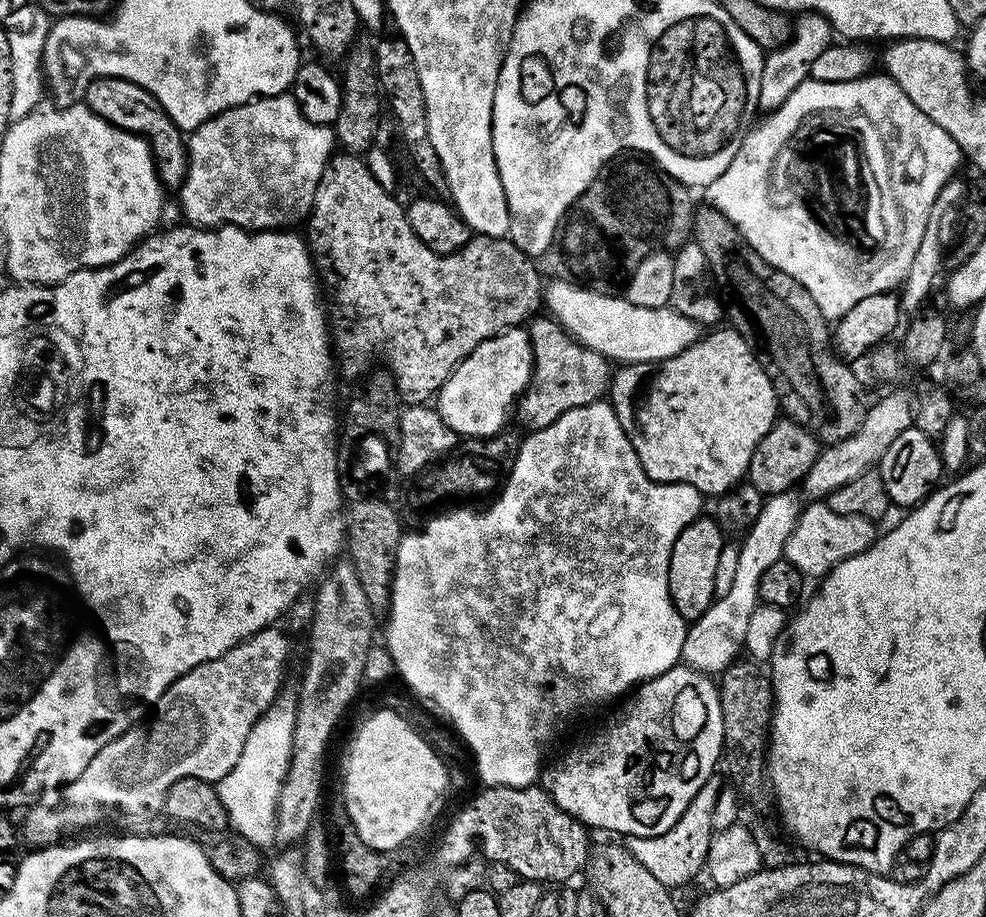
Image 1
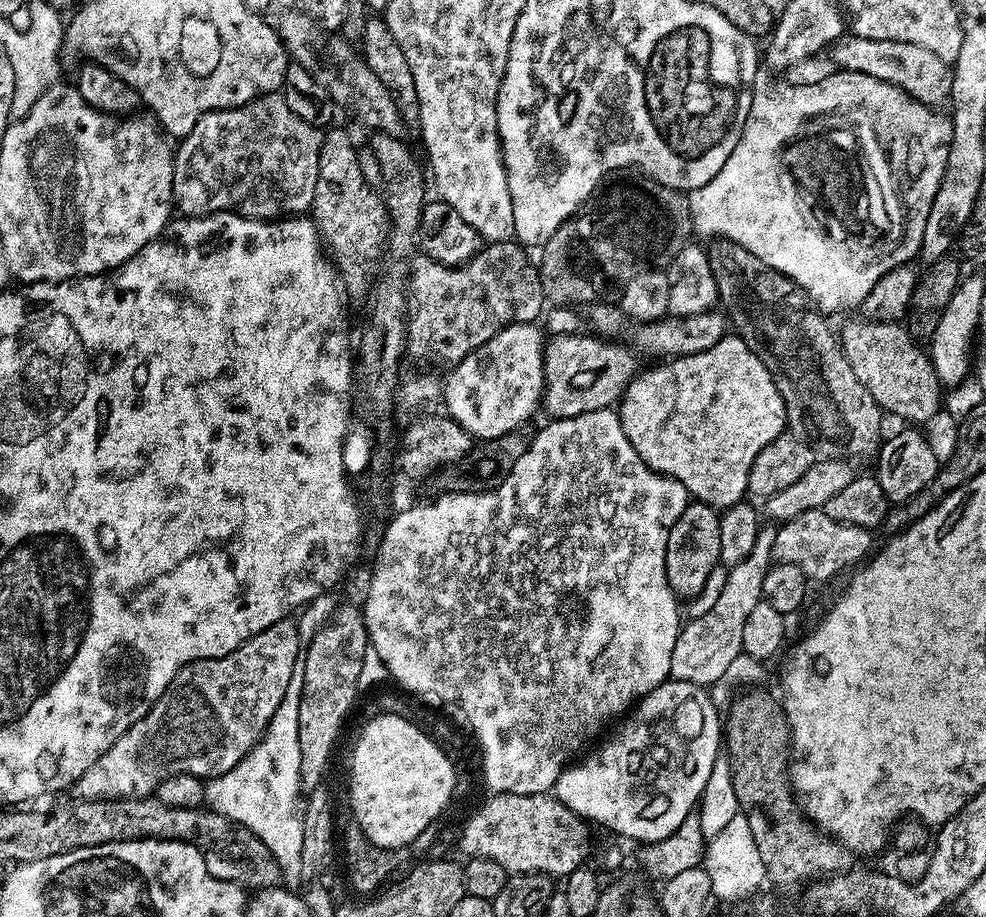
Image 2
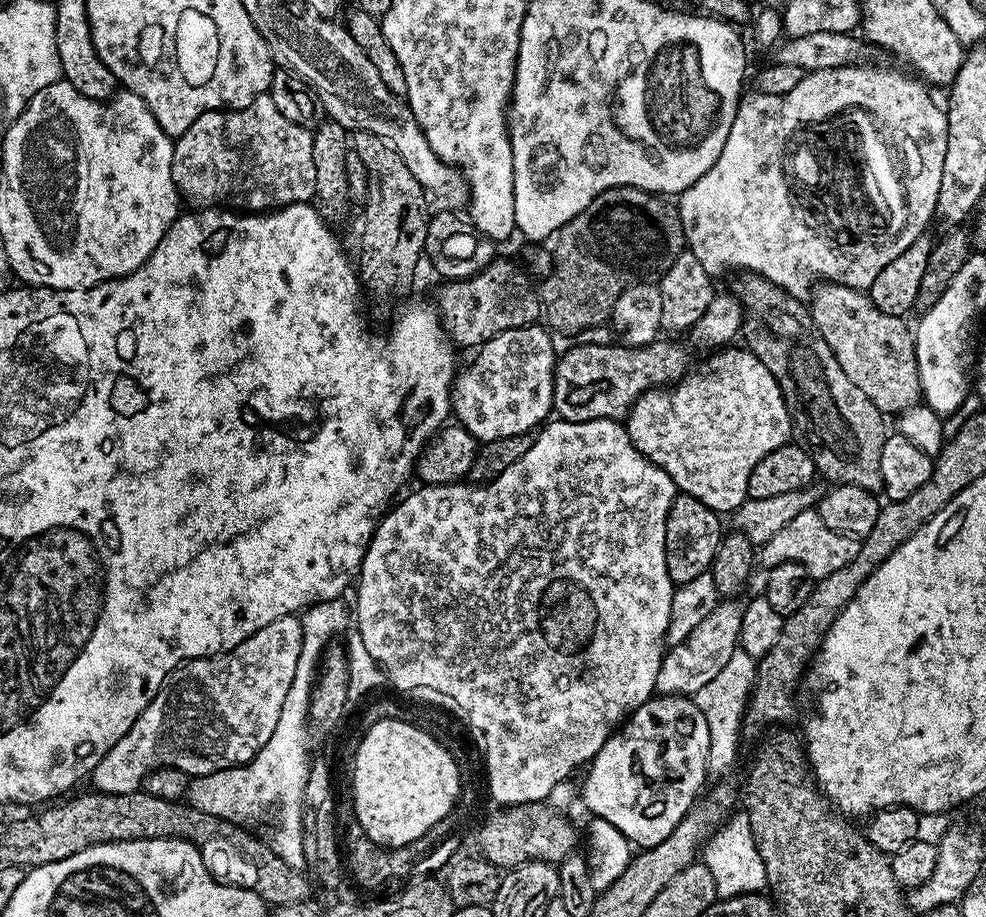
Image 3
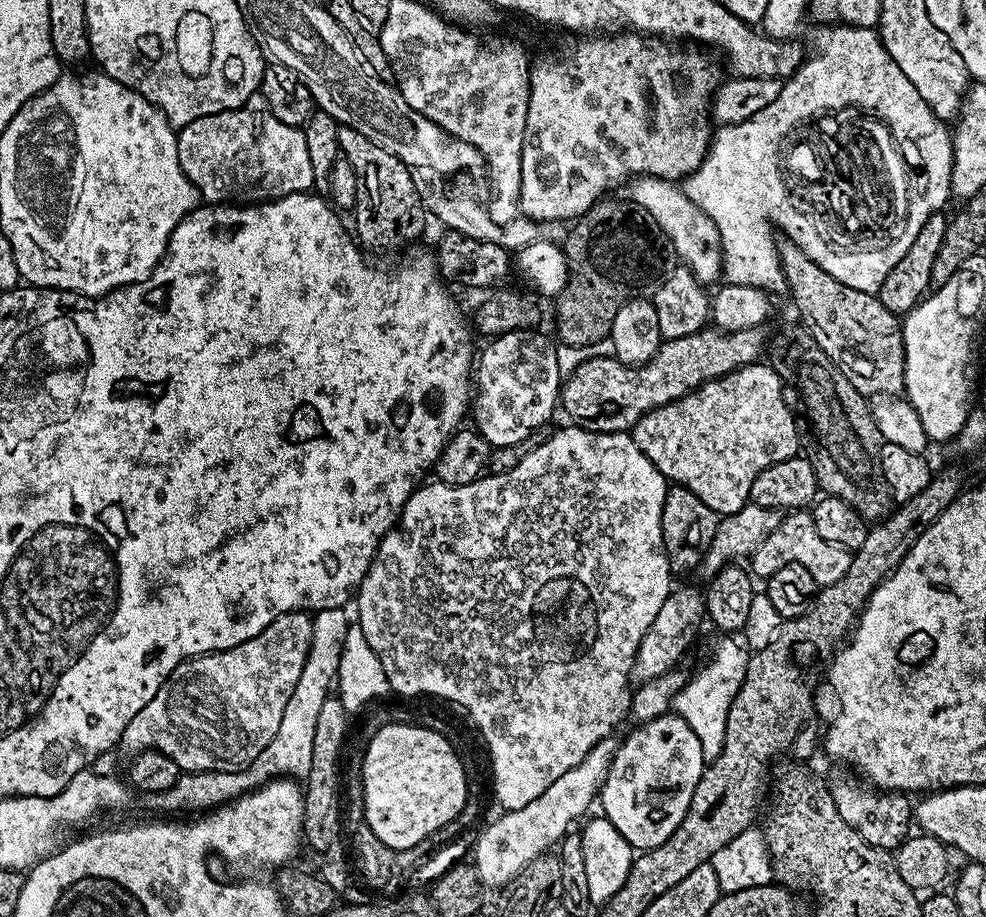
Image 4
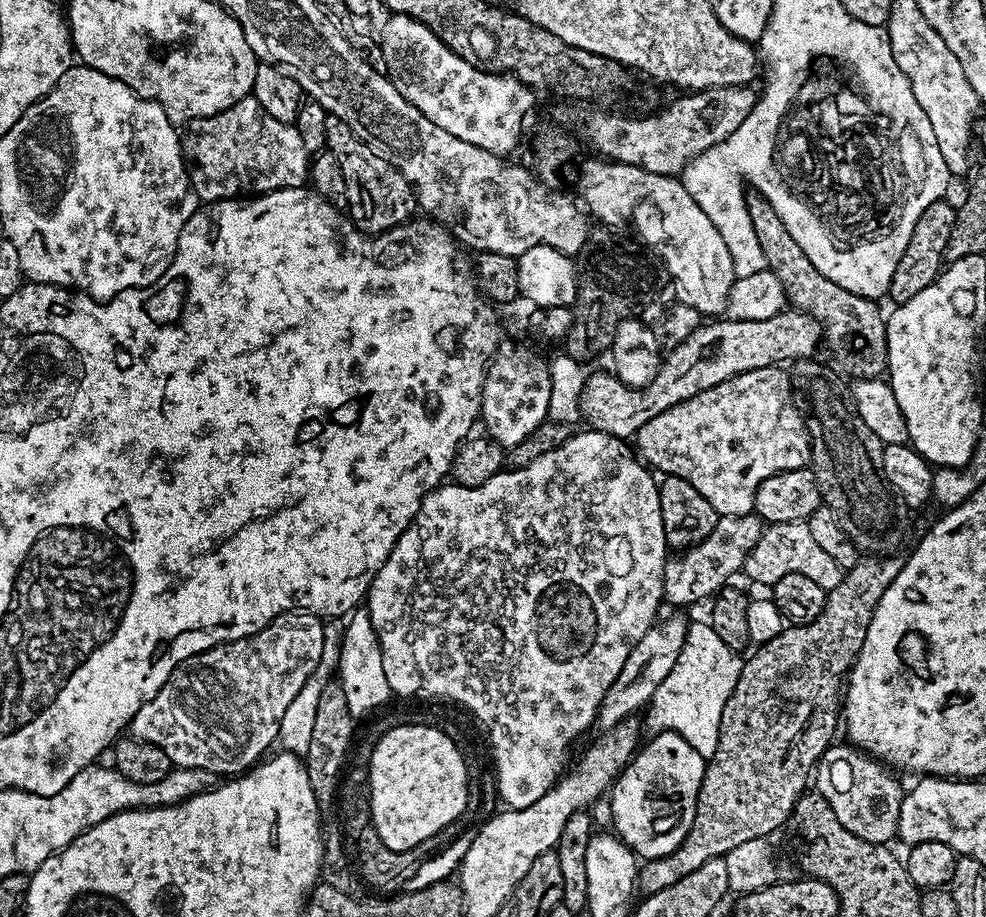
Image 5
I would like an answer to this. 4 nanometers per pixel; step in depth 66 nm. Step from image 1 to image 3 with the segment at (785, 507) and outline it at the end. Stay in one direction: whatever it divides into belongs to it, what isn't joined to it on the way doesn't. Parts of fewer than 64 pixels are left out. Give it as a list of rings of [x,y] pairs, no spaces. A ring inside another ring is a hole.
[[[738,598],[721,599],[715,610],[690,632],[688,638],[667,649],[660,663],[656,692],[661,696],[692,696],[710,682],[739,647],[745,603]]]

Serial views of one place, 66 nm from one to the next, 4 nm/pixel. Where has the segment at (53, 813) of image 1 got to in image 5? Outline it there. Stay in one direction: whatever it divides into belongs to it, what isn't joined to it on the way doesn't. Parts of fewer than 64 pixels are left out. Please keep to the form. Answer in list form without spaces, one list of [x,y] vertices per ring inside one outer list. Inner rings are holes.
[[[303,610],[284,612],[281,616],[275,616],[265,628],[258,630],[252,636],[244,636],[241,640],[231,640],[228,644],[220,644],[217,648],[211,648],[205,652],[199,652],[196,656],[191,656],[172,671],[170,678],[162,686],[162,690],[158,690],[158,694],[154,694],[154,698],[150,698],[150,702],[146,702],[140,707],[138,714],[134,714],[130,725],[131,735],[143,743],[153,744],[162,750],[166,750],[166,754],[172,759],[173,765],[177,768],[201,768],[213,774],[221,772],[221,777],[224,778],[232,778],[237,774],[247,772],[265,755],[263,752],[271,744],[275,745],[277,743],[282,714],[286,714],[286,709],[289,708],[290,702],[294,702],[298,690],[302,690],[302,686],[306,686],[310,674],[316,668],[316,663],[322,650],[322,642],[324,641],[324,626],[325,621],[313,612],[305,612]]]

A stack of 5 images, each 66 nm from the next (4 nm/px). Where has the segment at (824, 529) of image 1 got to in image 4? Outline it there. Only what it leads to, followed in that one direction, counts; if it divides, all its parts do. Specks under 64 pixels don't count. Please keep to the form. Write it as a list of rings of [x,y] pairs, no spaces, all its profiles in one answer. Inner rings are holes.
[[[796,510],[785,515],[781,519],[778,530],[774,530],[774,534],[770,534],[770,538],[766,538],[766,542],[762,542],[762,546],[758,546],[758,550],[752,552],[750,572],[753,577],[767,578],[782,567],[798,563],[813,575],[817,586],[823,586],[830,582],[838,582],[838,578],[846,574],[851,561],[852,552],[849,549],[843,548],[841,544],[835,544],[832,540],[827,540],[818,530],[818,526],[814,526],[811,511]]]

